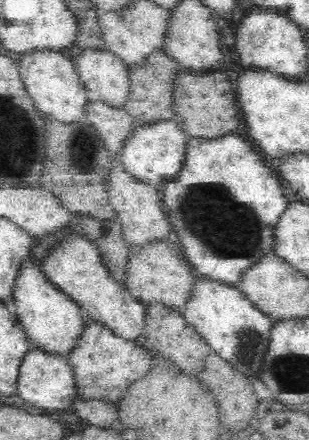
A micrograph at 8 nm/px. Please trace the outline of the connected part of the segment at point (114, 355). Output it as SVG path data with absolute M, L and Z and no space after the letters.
M87 318L77 343L65 356L72 367L77 395L86 400L98 399L115 403L131 383L149 371L155 358L155 354L147 345L139 346L134 341L116 337L107 325Z

